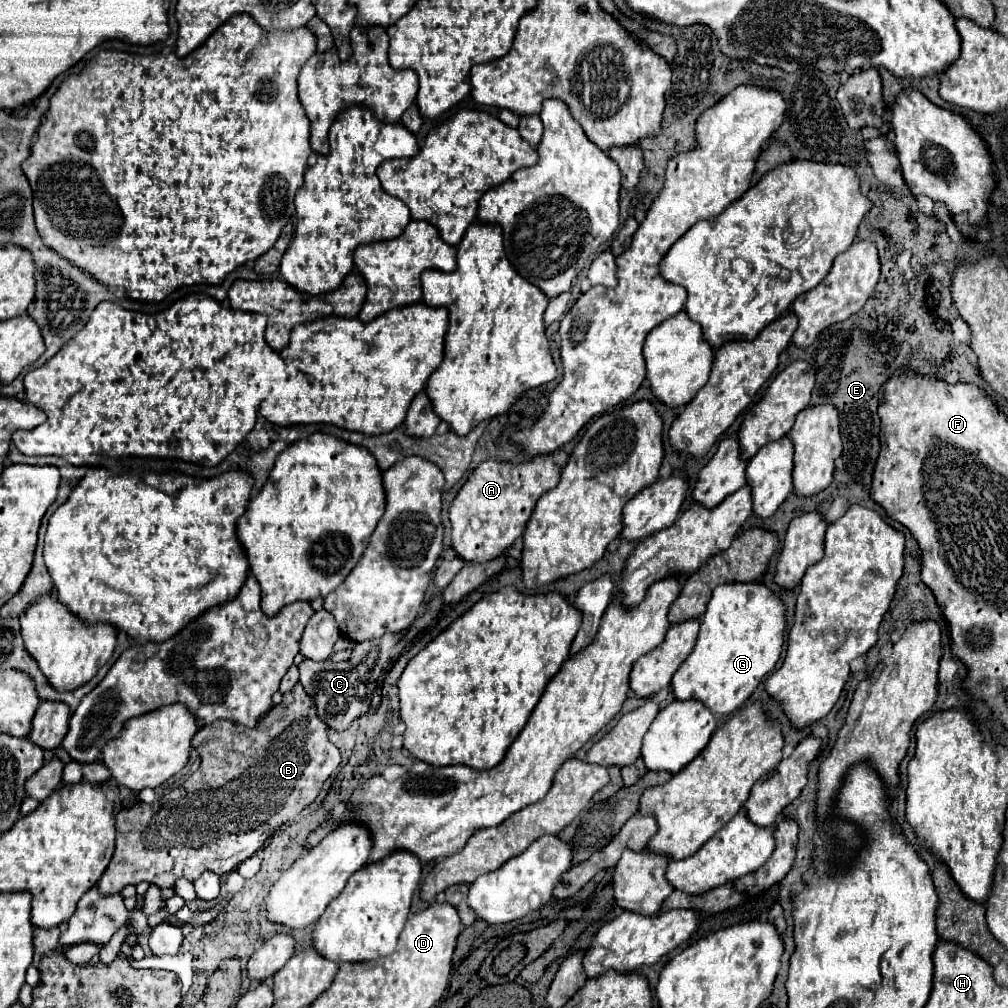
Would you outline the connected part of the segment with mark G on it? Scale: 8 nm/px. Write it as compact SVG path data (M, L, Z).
M762 581L726 583L712 591L700 623L696 647L674 673L672 689L676 699L700 699L714 715L730 715L776 667L784 645L786 605Z

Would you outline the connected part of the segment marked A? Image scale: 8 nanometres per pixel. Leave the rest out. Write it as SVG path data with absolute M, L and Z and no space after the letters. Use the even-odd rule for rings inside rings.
M554 453L536 455L528 461L512 463L486 459L468 477L450 505L452 547L466 561L490 561L514 545L524 533L526 523L542 493L560 481L562 467L554 463Z

